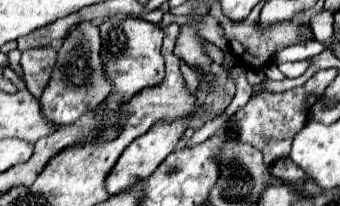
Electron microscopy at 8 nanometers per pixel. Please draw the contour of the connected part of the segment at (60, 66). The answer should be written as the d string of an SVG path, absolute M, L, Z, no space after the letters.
M81 22L77 24L77 30L67 34L59 48L59 58L53 70L53 80L49 82L49 88L45 88L39 104L41 104L41 114L49 124L63 126L95 104L99 104L107 92L109 92L109 80L105 80L103 64L101 64L101 40L99 40L99 28L93 22Z

